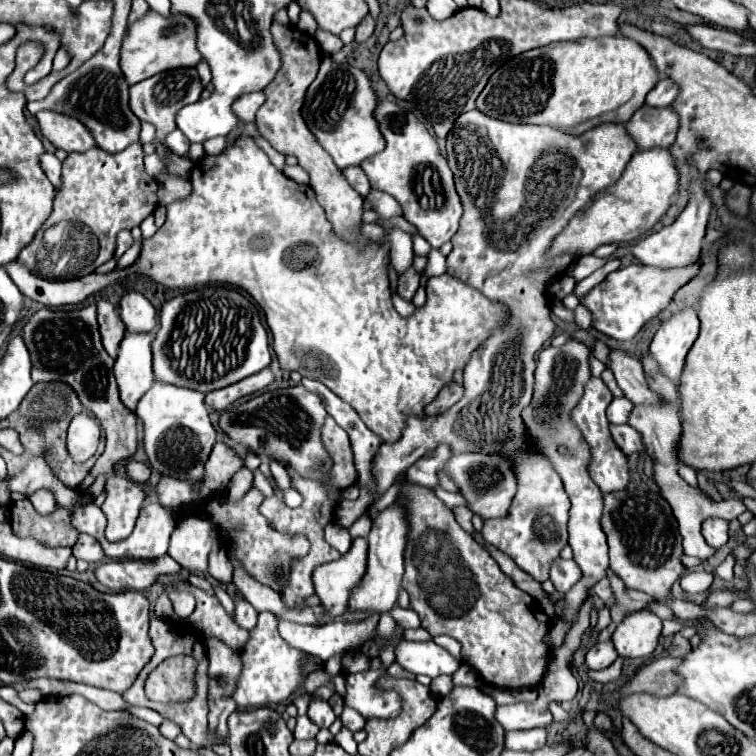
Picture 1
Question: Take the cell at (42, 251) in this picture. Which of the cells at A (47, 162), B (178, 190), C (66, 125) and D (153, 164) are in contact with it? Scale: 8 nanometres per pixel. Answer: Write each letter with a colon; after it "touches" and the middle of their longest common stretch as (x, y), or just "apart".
A: touches (60, 175)
B: touches (156, 191)
C: touches (82, 151)
D: touches (145, 169)

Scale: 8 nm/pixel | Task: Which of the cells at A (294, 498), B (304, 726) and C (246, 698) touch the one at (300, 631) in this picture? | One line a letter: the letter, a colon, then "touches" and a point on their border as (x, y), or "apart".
A: apart
B: apart
C: touches (286, 639)

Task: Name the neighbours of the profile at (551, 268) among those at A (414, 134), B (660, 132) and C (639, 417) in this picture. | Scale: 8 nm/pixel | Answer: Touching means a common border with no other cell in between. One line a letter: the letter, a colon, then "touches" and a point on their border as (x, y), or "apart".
A: touches (456, 191)
B: touches (630, 137)
C: apart

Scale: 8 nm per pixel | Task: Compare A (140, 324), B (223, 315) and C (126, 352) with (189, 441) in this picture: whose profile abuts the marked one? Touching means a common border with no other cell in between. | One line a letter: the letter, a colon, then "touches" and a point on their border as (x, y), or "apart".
A: apart
B: touches (180, 386)
C: touches (143, 396)

